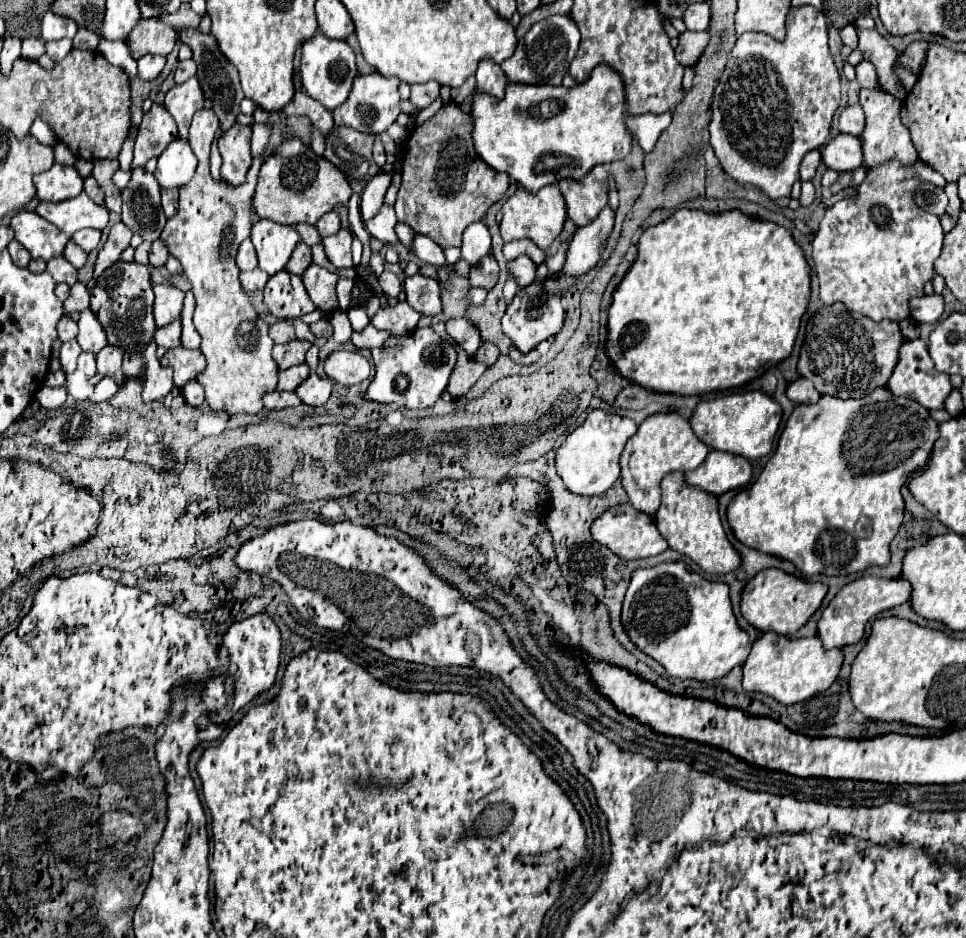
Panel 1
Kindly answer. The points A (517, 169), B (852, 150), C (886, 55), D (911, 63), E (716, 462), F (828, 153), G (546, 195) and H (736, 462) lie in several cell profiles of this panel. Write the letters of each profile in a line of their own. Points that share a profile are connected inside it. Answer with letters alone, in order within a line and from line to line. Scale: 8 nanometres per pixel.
A
B F
C
D
E H
G

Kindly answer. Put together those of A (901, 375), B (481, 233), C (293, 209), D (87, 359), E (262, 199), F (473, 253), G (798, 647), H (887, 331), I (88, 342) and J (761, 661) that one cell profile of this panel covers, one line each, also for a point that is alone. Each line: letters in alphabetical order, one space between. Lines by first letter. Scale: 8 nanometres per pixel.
A
B F
C E
D
G J
H
I

